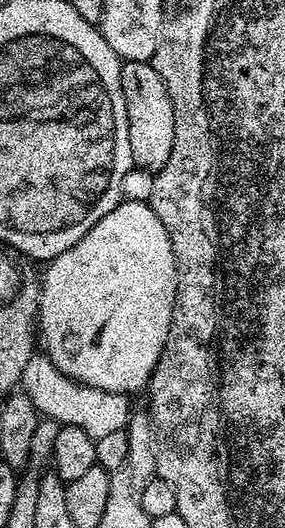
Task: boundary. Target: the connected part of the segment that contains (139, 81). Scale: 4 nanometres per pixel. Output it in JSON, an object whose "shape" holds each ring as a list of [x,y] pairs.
{"shape":[[[122,61],[121,87],[133,165],[139,170],[159,171],[165,167],[167,160],[171,160],[171,148],[175,148],[175,108],[171,104],[167,84],[163,84],[163,76],[159,76],[152,61]]]}

